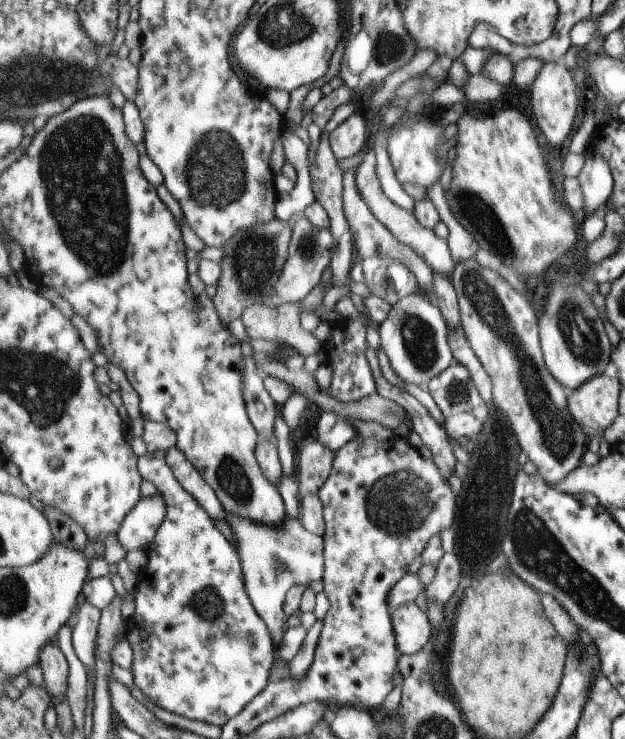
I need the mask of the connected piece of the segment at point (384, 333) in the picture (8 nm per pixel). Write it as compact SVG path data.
M419 293L409 294L403 300L391 306L391 312L385 322L378 326L380 348L388 359L389 367L405 384L415 384L420 388L428 388L430 380L447 370L455 360L453 349L448 339L448 324L436 302L427 300Z

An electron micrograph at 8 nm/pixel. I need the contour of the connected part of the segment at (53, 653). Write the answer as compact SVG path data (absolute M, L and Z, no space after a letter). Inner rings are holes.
M49 644L43 648L40 666L44 675L44 688L49 692L54 707L57 703L63 702L67 694L69 661L58 644Z

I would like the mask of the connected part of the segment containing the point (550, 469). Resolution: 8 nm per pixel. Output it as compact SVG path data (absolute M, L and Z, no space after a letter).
M459 256L452 280L458 294L462 328L494 381L495 405L505 412L522 452L534 463L537 472L547 483L561 484L563 478L582 464L583 454L589 449L589 438L569 410L567 389L547 368L540 339L540 318L537 318L535 308L527 295L516 291L495 270L477 264L474 258Z

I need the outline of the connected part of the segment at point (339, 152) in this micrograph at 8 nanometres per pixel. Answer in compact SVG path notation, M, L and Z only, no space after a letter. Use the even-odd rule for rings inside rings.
M363 112L350 116L343 124L339 124L339 128L335 128L330 136L332 150L337 160L351 158L357 152L365 150L369 133L365 126Z

